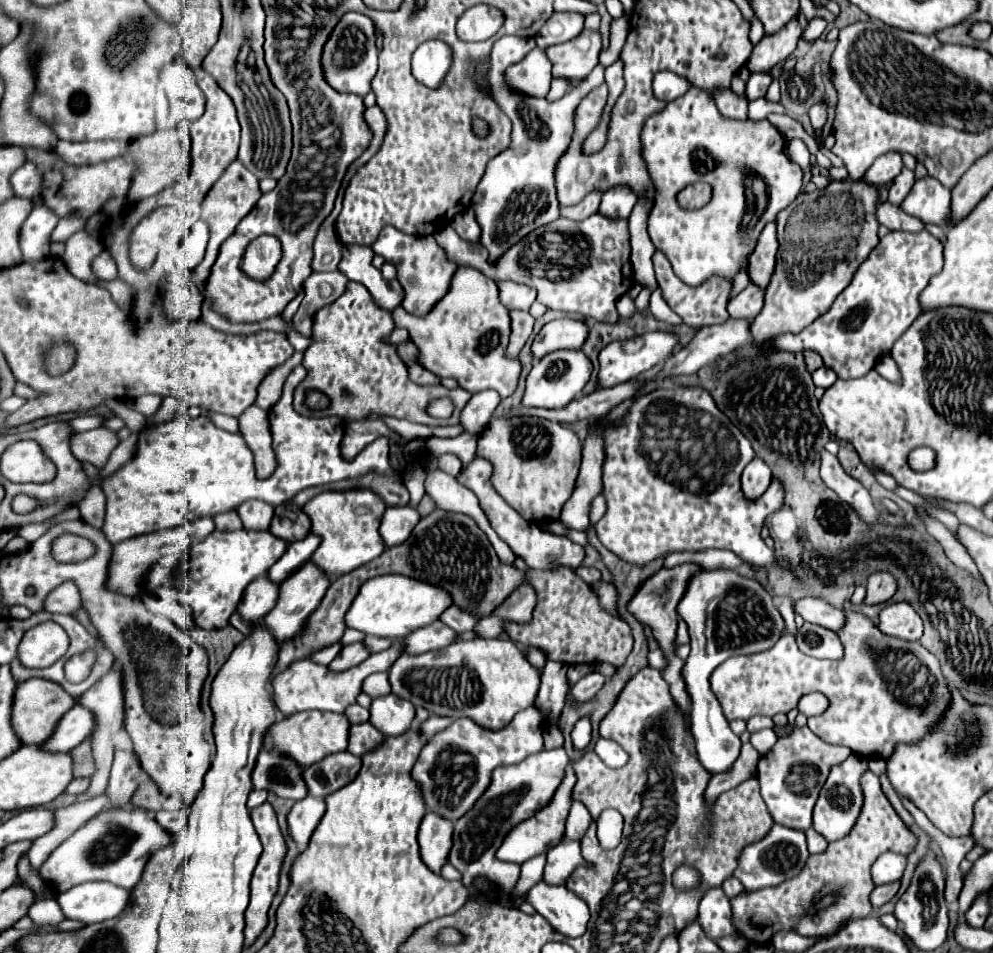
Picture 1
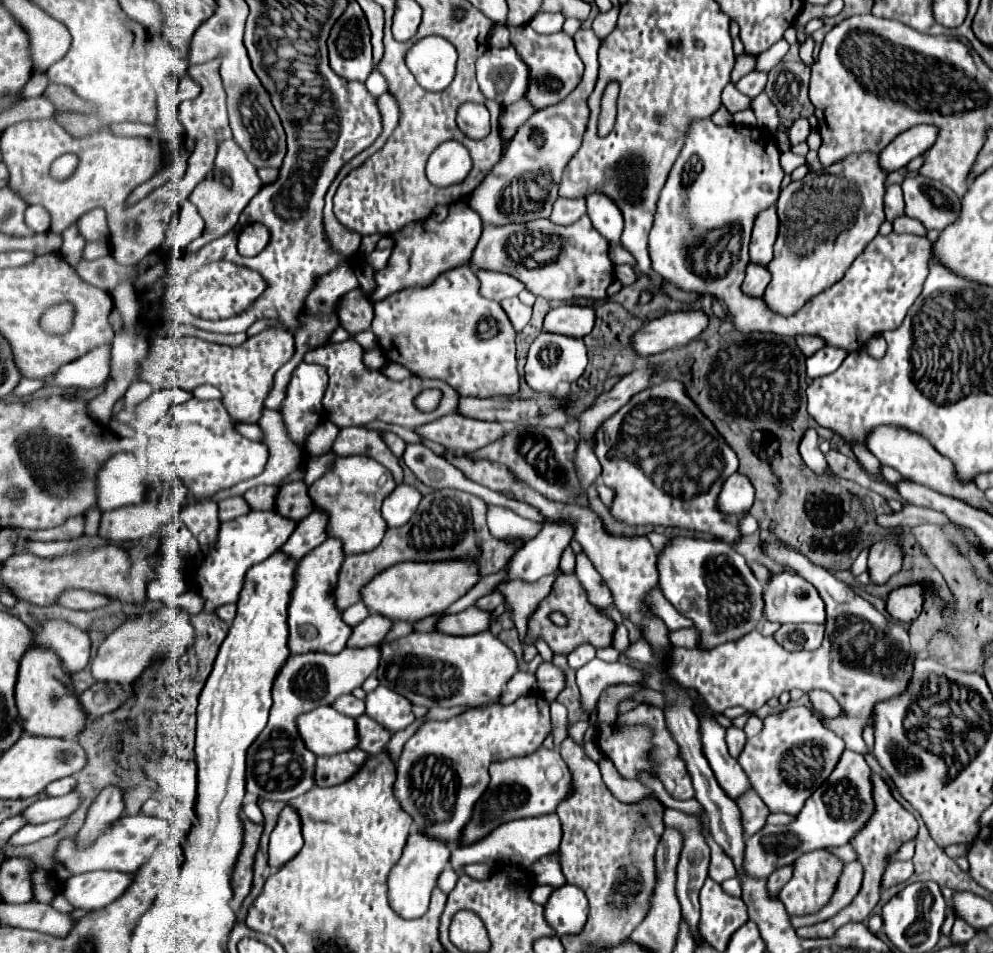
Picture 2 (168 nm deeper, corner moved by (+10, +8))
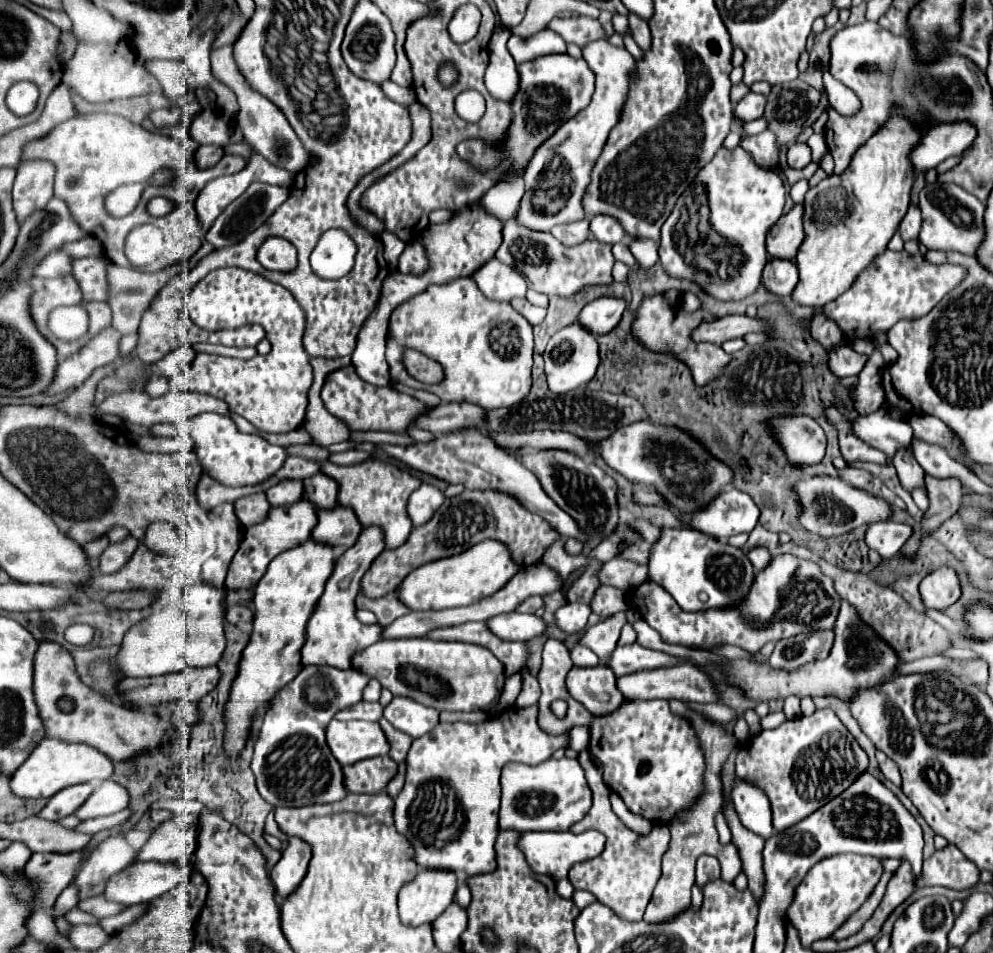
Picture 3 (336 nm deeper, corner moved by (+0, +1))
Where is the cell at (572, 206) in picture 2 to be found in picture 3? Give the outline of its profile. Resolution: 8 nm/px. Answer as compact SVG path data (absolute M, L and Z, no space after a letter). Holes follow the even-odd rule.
M583 218L579 222L571 222L571 224L563 224L563 226L555 226L551 230L551 234L563 242L565 246L575 246L575 244L581 244L583 240L587 240L591 236L589 232L589 220Z

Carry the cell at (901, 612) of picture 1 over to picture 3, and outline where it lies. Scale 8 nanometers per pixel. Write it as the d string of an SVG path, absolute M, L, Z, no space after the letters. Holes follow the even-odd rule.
M943 566L927 574L919 584L919 594L925 608L935 608L935 610L949 608L961 594L955 570Z

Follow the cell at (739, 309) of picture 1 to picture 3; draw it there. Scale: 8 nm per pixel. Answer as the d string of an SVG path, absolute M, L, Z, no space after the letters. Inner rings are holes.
M771 258L763 270L763 286L775 296L789 296L797 284L797 268L789 260Z

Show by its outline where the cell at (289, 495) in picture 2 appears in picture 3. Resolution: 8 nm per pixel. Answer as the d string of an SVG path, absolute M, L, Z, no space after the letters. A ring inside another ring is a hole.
M315 474L303 482L303 500L319 510L331 510L337 504L337 484L325 474Z

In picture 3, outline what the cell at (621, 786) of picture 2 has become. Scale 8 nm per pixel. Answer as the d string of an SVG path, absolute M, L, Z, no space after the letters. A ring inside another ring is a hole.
M699 856L697 860L697 886L703 888L707 882L719 878L719 862L713 856Z

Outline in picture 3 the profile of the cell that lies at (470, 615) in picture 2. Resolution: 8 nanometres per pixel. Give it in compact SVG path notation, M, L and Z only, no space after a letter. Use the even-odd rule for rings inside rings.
M519 612L499 614L495 618L489 618L485 624L489 630L493 630L495 636L509 642L527 642L543 634L545 630L545 624L541 618L533 614L519 614Z

